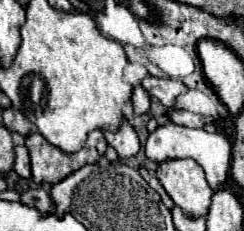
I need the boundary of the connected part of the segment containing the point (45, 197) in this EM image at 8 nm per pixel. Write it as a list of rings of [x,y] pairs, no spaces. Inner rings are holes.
[[[42,186],[30,188],[22,194],[20,202],[24,202],[26,206],[36,206],[36,210],[44,210],[44,214],[54,214],[54,206],[52,206],[52,198],[50,192]]]

